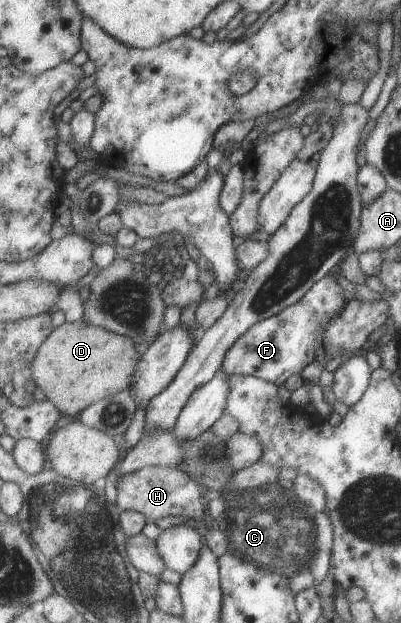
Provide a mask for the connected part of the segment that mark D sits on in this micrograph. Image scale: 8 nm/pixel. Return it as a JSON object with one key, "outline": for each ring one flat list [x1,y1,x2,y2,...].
{"outline":[[80,318,54,328,38,350,33,374,46,397,73,420,89,405,132,389,140,352,136,344,128,345,126,337]]}

